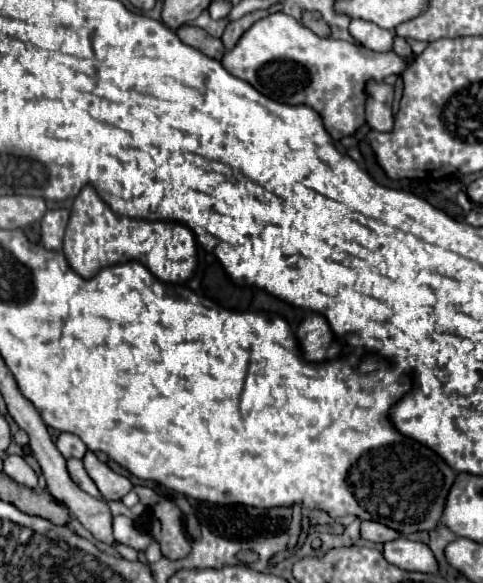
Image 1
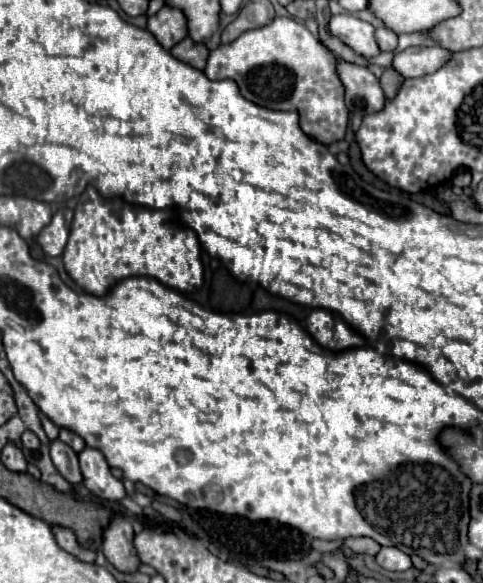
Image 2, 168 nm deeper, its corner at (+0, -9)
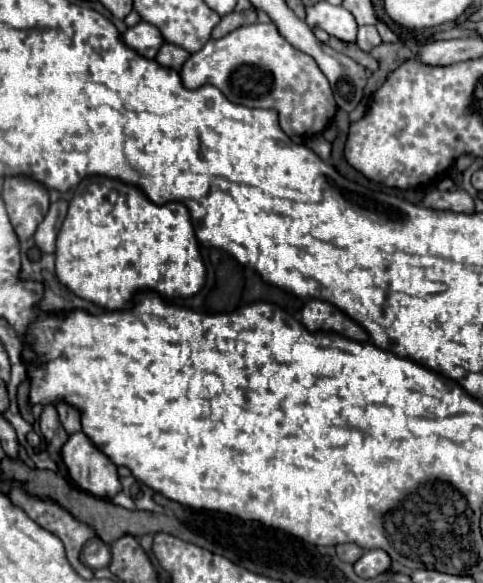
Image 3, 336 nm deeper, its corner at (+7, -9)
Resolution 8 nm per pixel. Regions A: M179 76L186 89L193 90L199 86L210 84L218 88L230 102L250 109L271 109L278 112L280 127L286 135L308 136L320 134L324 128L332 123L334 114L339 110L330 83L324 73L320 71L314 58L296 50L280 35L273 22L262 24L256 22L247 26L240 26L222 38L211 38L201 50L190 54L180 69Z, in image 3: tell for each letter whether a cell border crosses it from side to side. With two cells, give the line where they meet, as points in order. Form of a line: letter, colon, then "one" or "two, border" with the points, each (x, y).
A: one

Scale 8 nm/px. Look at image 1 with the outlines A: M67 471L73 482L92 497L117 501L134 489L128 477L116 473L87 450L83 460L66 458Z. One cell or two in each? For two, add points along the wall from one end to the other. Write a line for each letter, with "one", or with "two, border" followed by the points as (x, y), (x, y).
A: two, border (83, 460), (82, 463), (86, 473), (102, 497)

